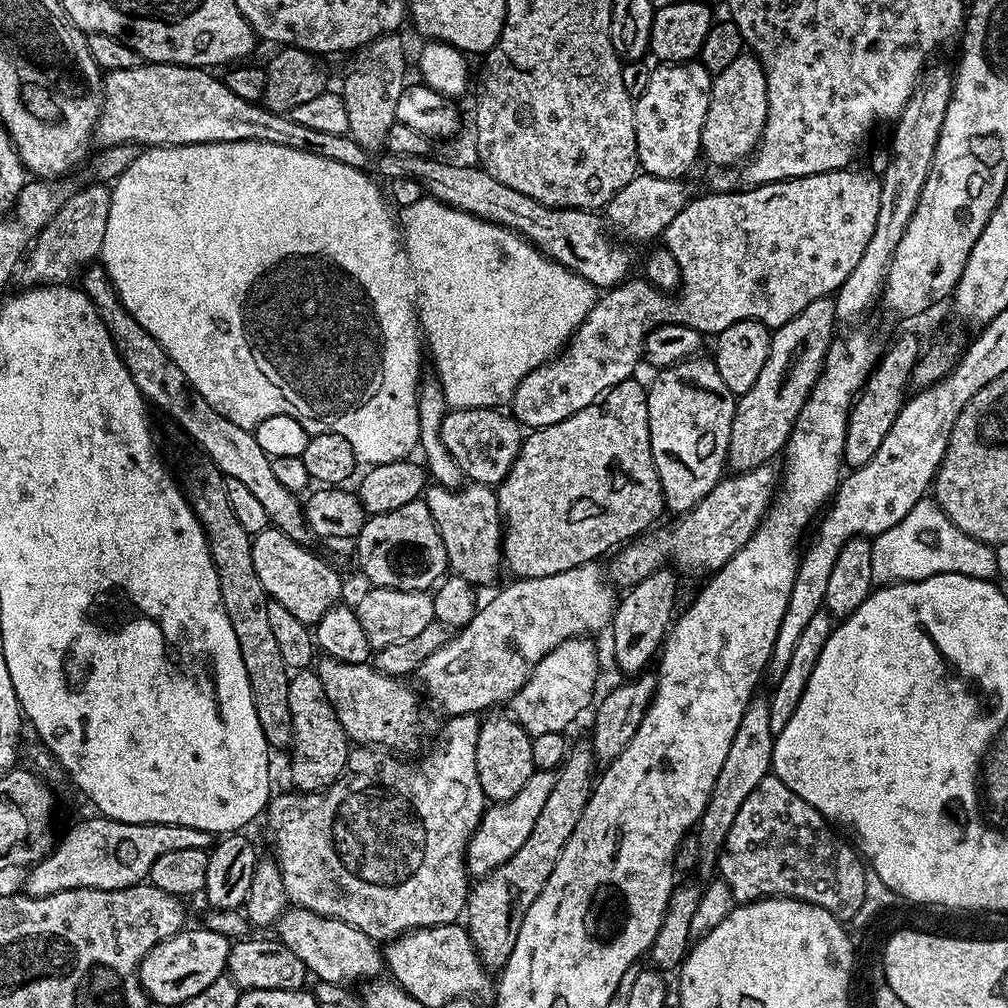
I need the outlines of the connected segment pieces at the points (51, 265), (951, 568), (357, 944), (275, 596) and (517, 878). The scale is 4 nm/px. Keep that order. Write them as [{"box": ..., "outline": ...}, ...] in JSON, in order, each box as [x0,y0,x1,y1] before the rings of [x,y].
[{"box":[18,182,112,286],"outline":[[[88,182],[88,185],[77,187],[76,193],[66,198],[66,206],[54,214],[54,218],[38,234],[35,244],[28,249],[26,259],[18,272],[21,285],[36,286],[41,284],[67,284],[75,281],[89,264],[99,257],[102,242],[106,238],[106,221],[110,218],[112,193],[103,183]]]},{"box":[870,498,997,586],"outline":[[[932,498],[919,500],[898,526],[890,526],[890,530],[875,536],[870,566],[872,579],[880,586],[925,580],[934,574],[966,574],[983,580],[992,580],[997,575],[995,547],[958,530]]]},{"box":[274,906,382,986],"outline":[[[292,906],[274,925],[275,935],[305,964],[307,971],[317,981],[352,986],[355,980],[368,982],[382,972],[382,952],[377,941],[358,930],[352,924],[336,920],[332,916],[320,916],[308,908]]]},{"box":[252,526,341,626],"outline":[[[269,526],[255,533],[252,536],[254,574],[258,574],[258,582],[262,582],[268,597],[286,606],[298,622],[315,626],[331,608],[341,603],[340,576],[322,557],[304,547],[308,546],[290,538],[280,528]]]},{"box":[466,747,594,970],"outline":[[[574,747],[567,753],[563,764],[559,766],[556,772],[556,781],[554,782],[554,791],[550,793],[550,799],[546,801],[542,814],[538,817],[538,822],[534,822],[534,830],[530,830],[530,838],[522,842],[522,847],[516,851],[502,866],[498,866],[489,876],[479,877],[471,885],[468,902],[466,905],[466,927],[468,937],[472,940],[480,960],[485,968],[489,970],[502,970],[514,950],[514,942],[518,942],[518,930],[522,930],[522,922],[526,918],[526,910],[534,906],[534,898],[542,894],[542,886],[550,878],[566,842],[570,842],[570,834],[574,834],[574,826],[578,826],[578,818],[582,818],[582,810],[586,810],[586,802],[592,797],[594,787],[594,757],[591,747]]]}]

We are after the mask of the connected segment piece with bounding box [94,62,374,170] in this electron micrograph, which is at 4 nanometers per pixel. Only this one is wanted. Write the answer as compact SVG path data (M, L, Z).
M141 62L130 70L104 72L104 105L100 108L100 121L96 123L95 139L104 146L167 146L253 140L270 142L274 146L290 146L290 150L302 150L302 154L318 154L318 158L330 158L330 162L342 162L342 166L371 169L373 153L364 150L349 134L330 134L327 130L302 126L302 122L294 122L290 114L272 112L263 103L238 98L238 94L234 94L219 75L212 75L216 74L207 68L151 62Z

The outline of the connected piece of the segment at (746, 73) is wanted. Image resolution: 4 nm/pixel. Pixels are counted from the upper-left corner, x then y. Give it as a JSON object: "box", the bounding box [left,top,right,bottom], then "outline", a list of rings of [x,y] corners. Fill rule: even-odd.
{"box":[700,54,768,166],"outline":[[[742,54],[734,58],[726,70],[715,73],[712,81],[710,106],[706,110],[700,139],[703,159],[716,164],[712,166],[736,166],[747,161],[760,142],[760,135],[766,126],[767,109],[768,87],[760,59],[755,54]]]}

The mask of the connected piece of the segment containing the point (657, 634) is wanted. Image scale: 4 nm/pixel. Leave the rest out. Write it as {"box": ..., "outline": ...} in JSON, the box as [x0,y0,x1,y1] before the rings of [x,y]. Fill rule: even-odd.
{"box":[610,567,679,675],"outline":[[[671,567],[660,568],[642,582],[633,585],[619,599],[616,612],[612,616],[610,633],[612,632],[614,660],[624,672],[623,675],[639,675],[657,657],[676,614],[674,602],[678,596],[677,577],[679,575]]]}

